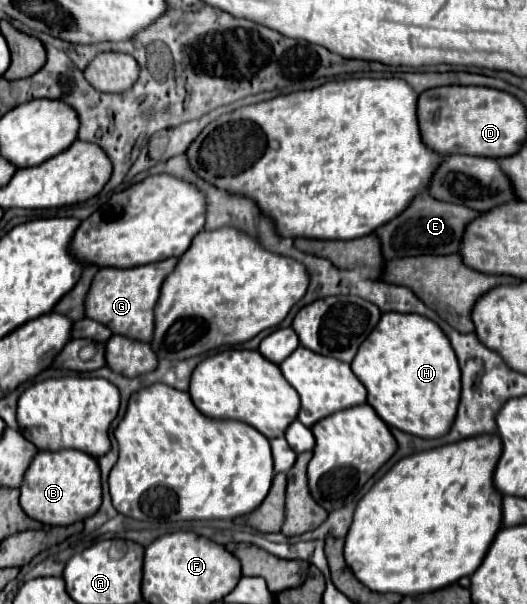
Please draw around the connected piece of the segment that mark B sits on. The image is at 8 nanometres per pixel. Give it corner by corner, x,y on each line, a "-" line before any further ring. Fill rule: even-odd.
75,449
39,451
29,463
19,491
23,511
35,521
47,525
71,525
81,521
93,515
101,505
101,477
97,459

